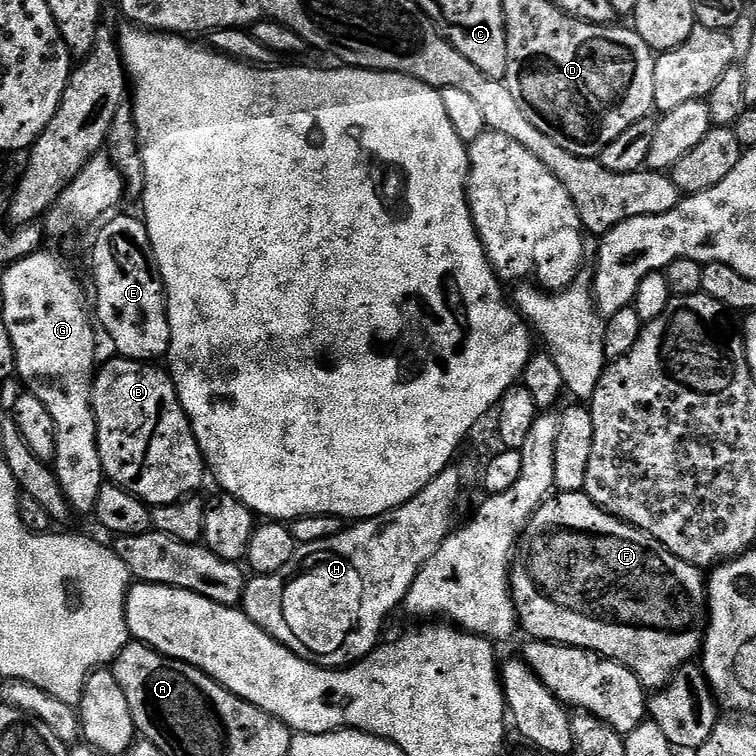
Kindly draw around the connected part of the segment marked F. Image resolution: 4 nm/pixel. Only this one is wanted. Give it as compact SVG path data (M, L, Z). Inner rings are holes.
M583 491L553 494L541 504L539 510L532 515L530 522L524 527L524 535L520 537L518 551L515 553L510 569L510 579L512 605L516 607L516 618L519 627L525 628L529 632L529 637L546 640L553 644L566 644L570 648L585 648L588 652L596 652L605 660L613 660L630 669L639 678L645 689L659 690L663 688L683 664L695 661L701 651L706 624L704 617L706 580L701 569L695 568L693 564L682 562L682 558L670 554L670 550L666 550L666 546L662 546L654 537L638 530L633 524L625 524L623 520L619 520L609 512L604 512Z

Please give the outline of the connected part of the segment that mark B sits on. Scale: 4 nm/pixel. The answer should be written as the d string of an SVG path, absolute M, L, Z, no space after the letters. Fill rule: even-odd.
M115 359L105 368L103 365L92 381L92 409L96 415L98 454L102 458L105 477L149 506L173 504L199 493L204 476L206 480L204 455L182 410L171 375L163 367L156 368L160 366L148 362Z

